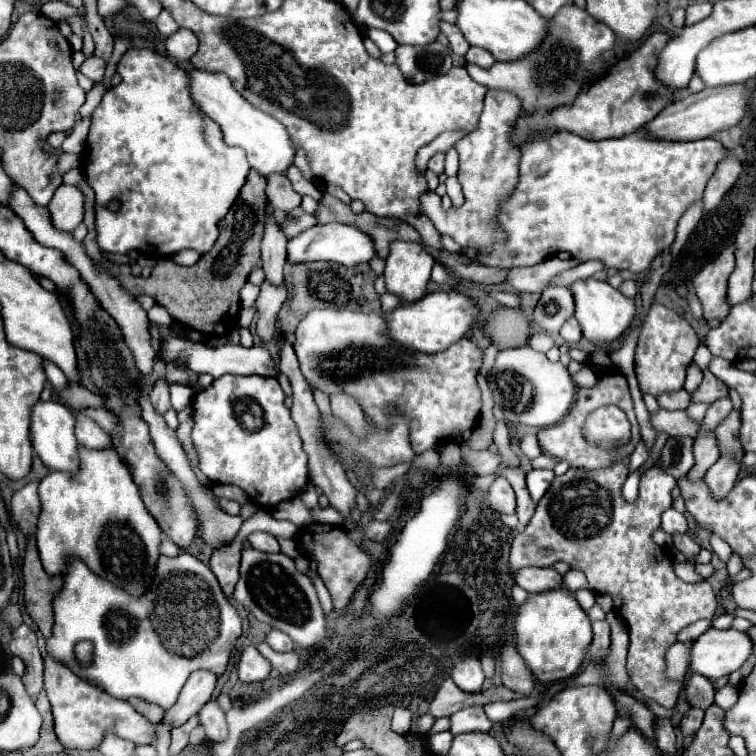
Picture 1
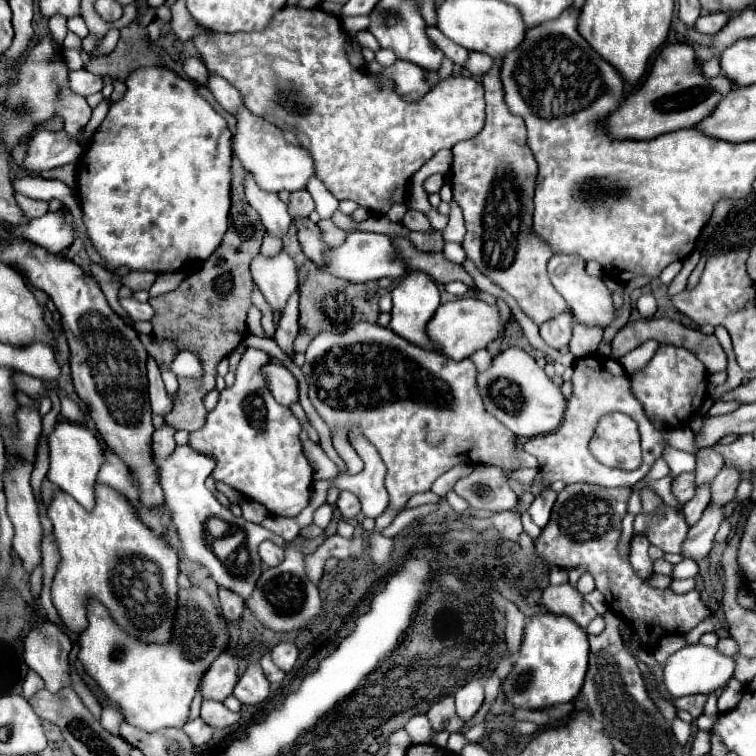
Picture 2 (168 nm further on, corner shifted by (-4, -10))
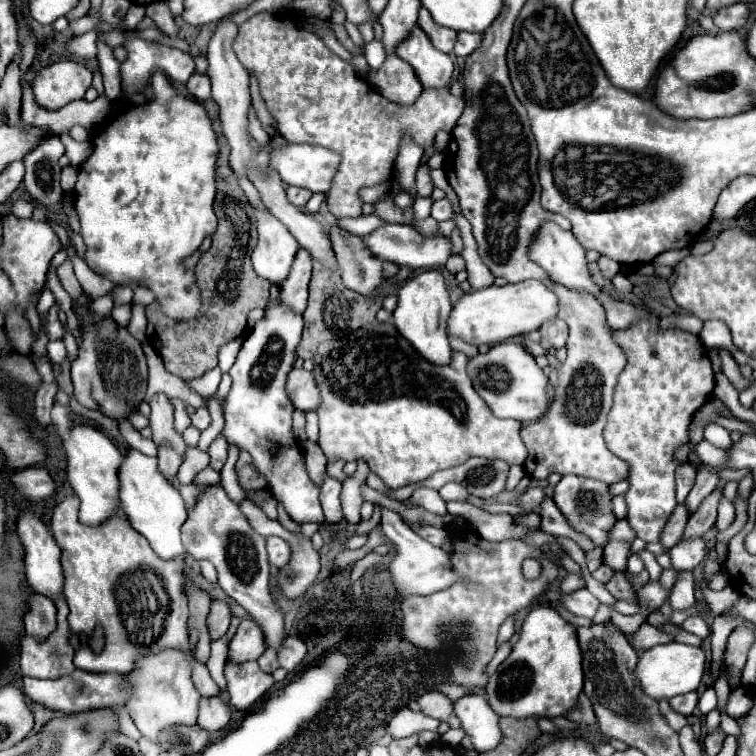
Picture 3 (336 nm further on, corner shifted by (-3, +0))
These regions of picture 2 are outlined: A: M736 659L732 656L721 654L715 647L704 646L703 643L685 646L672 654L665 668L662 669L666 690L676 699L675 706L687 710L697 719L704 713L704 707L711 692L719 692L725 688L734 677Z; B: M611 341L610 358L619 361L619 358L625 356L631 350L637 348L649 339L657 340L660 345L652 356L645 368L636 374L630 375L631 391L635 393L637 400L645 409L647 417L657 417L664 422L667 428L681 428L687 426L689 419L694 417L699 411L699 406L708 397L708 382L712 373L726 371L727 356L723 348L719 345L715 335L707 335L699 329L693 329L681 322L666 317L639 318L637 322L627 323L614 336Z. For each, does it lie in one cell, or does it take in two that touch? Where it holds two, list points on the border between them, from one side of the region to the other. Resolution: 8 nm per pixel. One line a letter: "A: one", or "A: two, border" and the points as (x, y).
A: two, border (707, 695), (705, 693), (692, 693), (681, 695), (676, 699)
B: two, border (660, 343), (667, 342), (686, 347), (701, 362), (709, 375)

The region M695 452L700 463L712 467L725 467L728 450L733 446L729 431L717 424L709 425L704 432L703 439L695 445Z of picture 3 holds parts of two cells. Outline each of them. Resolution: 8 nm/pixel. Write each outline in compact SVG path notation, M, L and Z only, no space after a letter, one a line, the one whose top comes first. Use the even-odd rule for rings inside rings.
M717 424L709 425L705 429L703 438L720 450L729 450L733 446L729 431Z
M704 438L695 446L694 451L697 453L697 456L699 456L700 463L712 467L725 467L728 458L728 450L720 450Z

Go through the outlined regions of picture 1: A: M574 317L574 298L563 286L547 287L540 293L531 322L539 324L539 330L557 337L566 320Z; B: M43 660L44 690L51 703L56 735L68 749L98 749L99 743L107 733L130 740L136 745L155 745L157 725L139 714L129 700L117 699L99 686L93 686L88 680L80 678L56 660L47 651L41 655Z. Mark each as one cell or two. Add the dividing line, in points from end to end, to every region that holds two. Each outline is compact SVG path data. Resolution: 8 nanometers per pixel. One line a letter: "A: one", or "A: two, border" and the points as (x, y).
A: one
B: one

